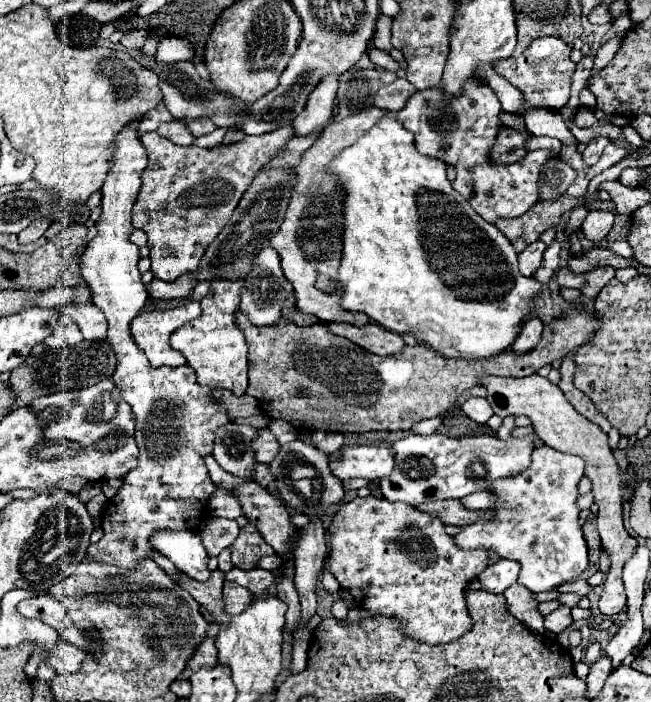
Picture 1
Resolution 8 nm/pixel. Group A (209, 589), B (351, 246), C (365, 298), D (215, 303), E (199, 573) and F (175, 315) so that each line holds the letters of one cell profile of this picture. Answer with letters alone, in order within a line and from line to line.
A
B C
D
E
F

